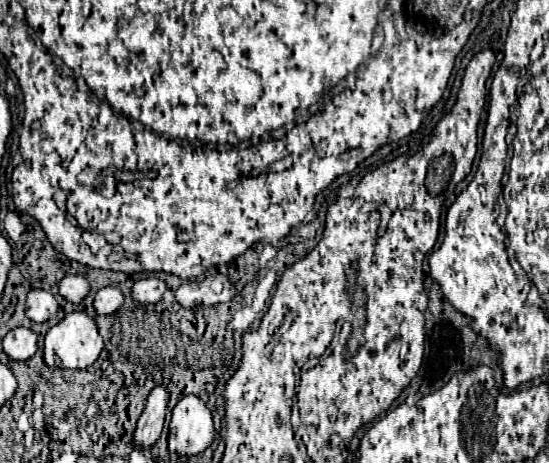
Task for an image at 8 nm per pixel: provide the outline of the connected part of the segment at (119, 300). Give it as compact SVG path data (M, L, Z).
M103 287L95 293L95 301L93 301L93 307L99 315L111 315L115 313L119 307L123 305L123 293L119 287Z

